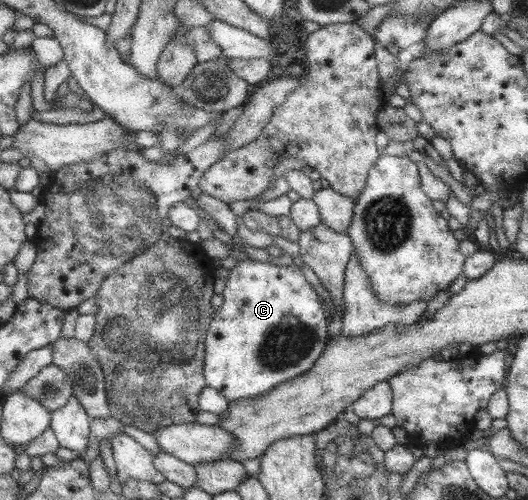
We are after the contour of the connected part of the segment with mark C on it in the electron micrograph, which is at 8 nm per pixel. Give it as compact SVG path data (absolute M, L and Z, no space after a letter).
M243 258L228 271L226 279L221 294L222 304L209 323L204 338L204 380L207 387L219 392L228 402L245 402L259 398L281 382L312 369L327 342L327 318L297 265L292 262L287 266L277 266Z

